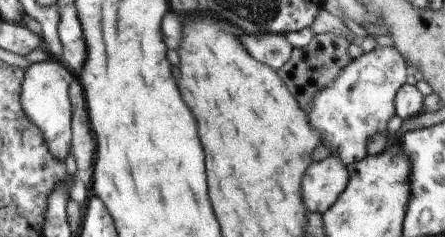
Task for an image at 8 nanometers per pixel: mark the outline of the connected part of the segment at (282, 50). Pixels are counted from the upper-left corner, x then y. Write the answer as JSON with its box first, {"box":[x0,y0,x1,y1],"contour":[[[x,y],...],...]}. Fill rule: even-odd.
{"box":[241,34,294,70],"contour":[[[257,34],[257,36],[243,36],[241,42],[257,60],[268,64],[273,70],[281,70],[292,59],[294,46],[286,35],[281,34]]]}

